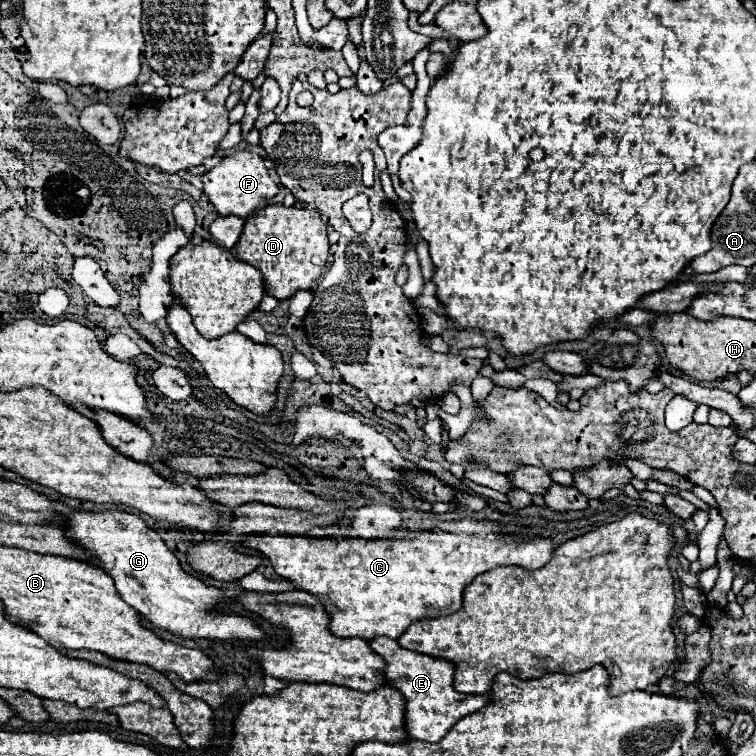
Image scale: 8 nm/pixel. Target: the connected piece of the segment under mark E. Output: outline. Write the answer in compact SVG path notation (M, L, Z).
M371 638L367 642L373 652L377 652L385 660L385 682L401 692L401 696L407 702L405 708L405 730L411 740L421 742L437 742L445 736L445 732L451 730L451 726L477 710L481 710L485 704L489 704L489 696L477 696L477 694L459 694L453 690L453 672L455 666L447 664L447 660L441 658L429 658L427 654L417 654L411 650L405 650L397 644L397 640L391 638Z

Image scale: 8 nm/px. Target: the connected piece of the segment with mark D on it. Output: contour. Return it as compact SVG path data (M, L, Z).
M269 204L245 222L237 242L237 258L261 270L265 292L277 300L287 300L299 290L315 290L329 258L327 228L317 210Z

